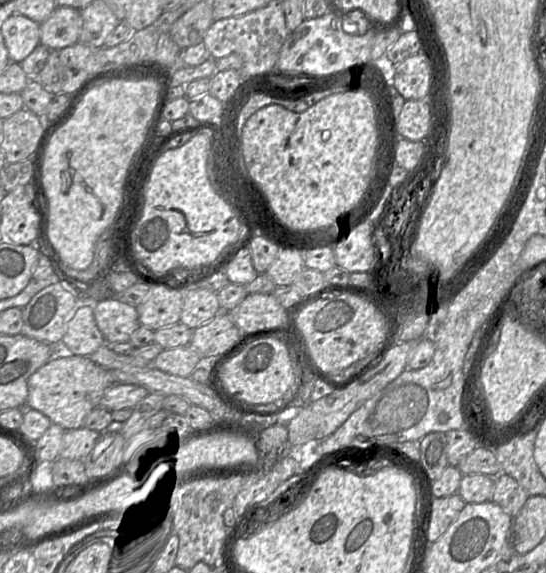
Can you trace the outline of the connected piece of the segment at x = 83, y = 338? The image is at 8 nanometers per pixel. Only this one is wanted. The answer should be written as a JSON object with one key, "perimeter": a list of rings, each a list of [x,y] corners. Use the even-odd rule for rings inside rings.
{"perimeter":[[[78,306],[72,313],[66,332],[58,346],[53,346],[54,355],[89,357],[106,344],[97,327],[93,306]]]}

